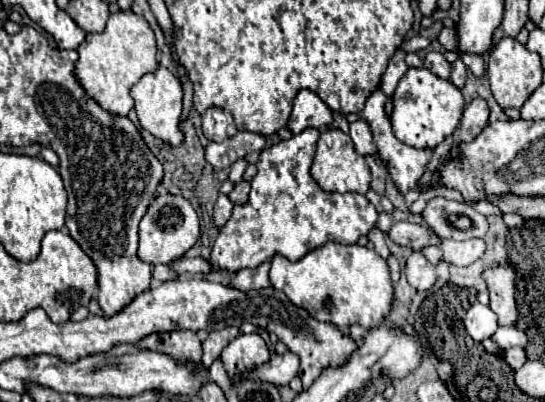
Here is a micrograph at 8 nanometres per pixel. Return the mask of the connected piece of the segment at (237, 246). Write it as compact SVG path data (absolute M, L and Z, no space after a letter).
M304 129L286 141L274 143L260 153L256 163L258 173L252 179L252 191L248 203L234 205L228 223L220 229L210 253L210 265L216 271L240 271L246 267L258 267L270 261L276 253L290 261L302 259L314 247L322 247L328 241L356 243L360 235L376 225L376 207L360 193L326 193L310 175L310 163L316 153L318 129Z

